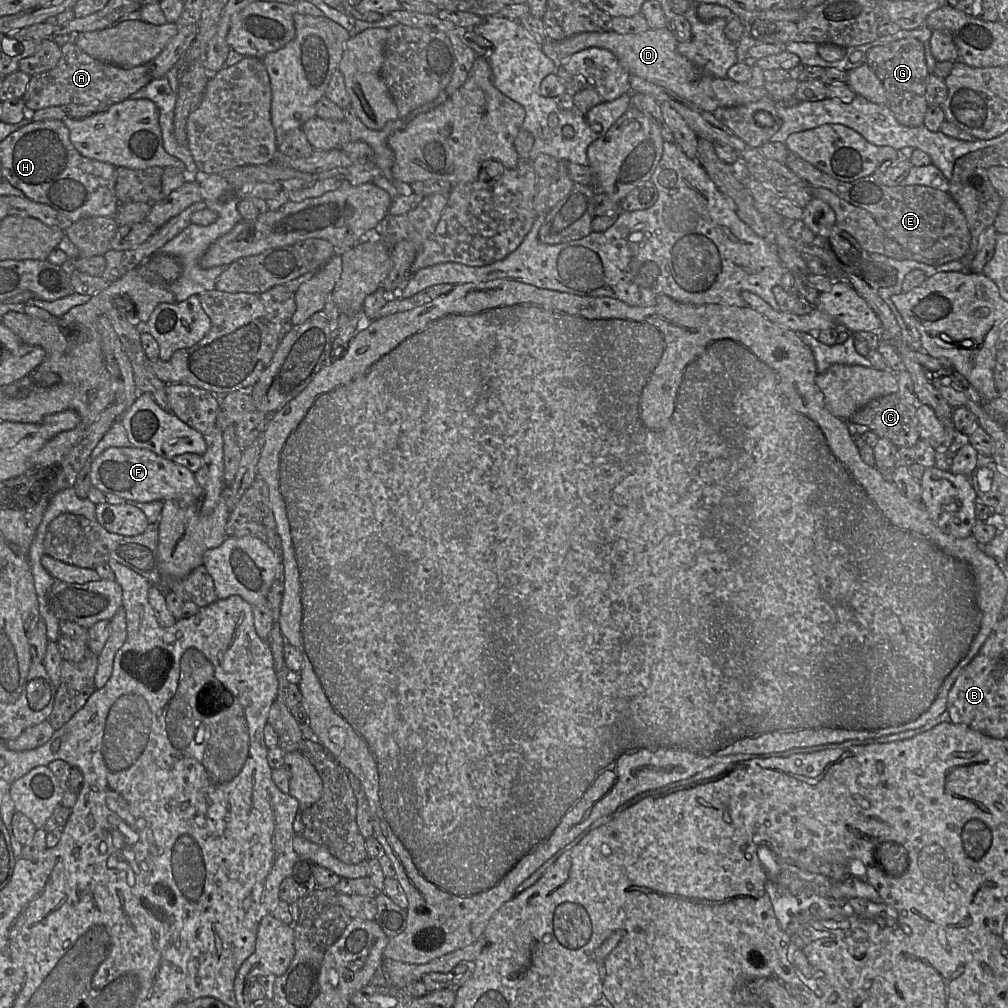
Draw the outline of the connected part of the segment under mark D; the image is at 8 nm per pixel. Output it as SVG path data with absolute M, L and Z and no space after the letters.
M663 28L649 29L638 34L618 34L614 30L583 32L560 41L547 40L541 48L557 68L581 50L592 47L607 49L619 59L630 76L638 76L666 88L711 113L719 107L734 107L769 97L764 86L751 88L747 83L738 83L729 78L717 78L703 73L678 52L678 44L673 33L668 28Z

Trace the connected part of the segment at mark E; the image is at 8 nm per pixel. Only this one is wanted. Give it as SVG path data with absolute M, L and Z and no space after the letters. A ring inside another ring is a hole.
M791 153L785 165L810 185L826 188L848 203L868 211L884 231L901 245L906 258L940 266L960 260L969 250L971 235L966 218L949 191L925 185L888 187L872 176L844 182Z

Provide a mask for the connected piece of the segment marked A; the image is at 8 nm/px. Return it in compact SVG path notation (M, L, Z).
M72 41L64 43L61 49L62 56L56 67L30 78L23 100L31 112L67 104L106 103L110 105L129 98L131 94L139 91L152 80L150 64L123 68L105 63L88 55Z

